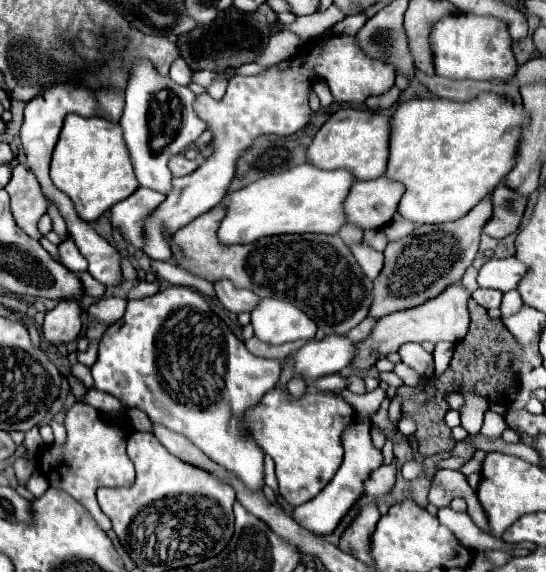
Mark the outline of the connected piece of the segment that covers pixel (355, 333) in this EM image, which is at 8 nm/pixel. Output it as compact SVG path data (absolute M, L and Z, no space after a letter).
M366 317L356 329L352 329L348 335L352 337L352 339L356 339L356 341L364 341L364 337L368 337L370 333L372 333L372 329L374 329L374 325L376 325L376 317Z

